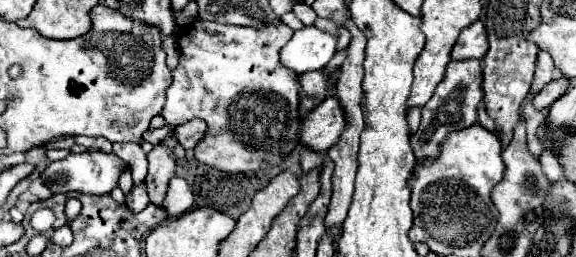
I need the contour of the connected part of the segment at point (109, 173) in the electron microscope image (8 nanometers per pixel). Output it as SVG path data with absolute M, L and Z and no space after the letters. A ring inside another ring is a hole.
M87 150L81 154L69 154L63 160L51 162L43 172L43 182L51 188L53 194L67 194L67 192L83 192L83 194L109 194L117 182L121 172L127 168L127 162L123 162L115 154L105 154L101 150Z

